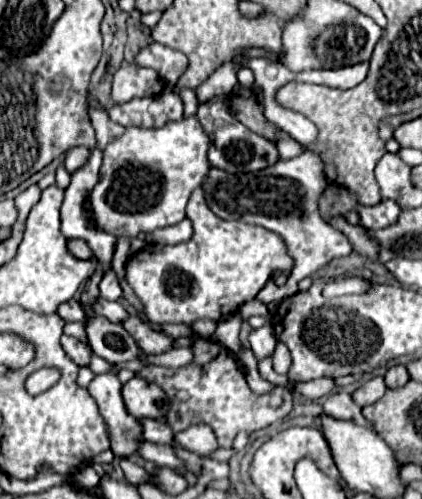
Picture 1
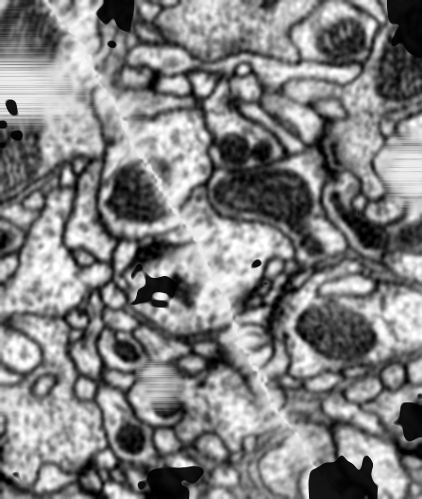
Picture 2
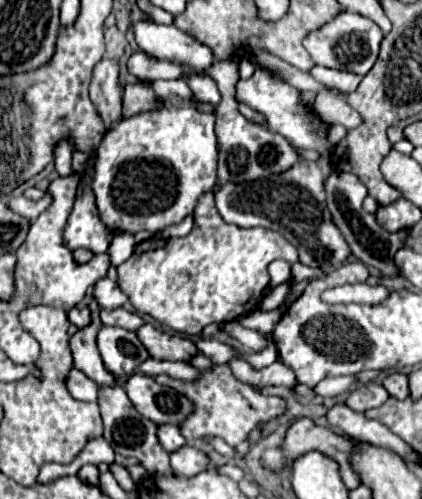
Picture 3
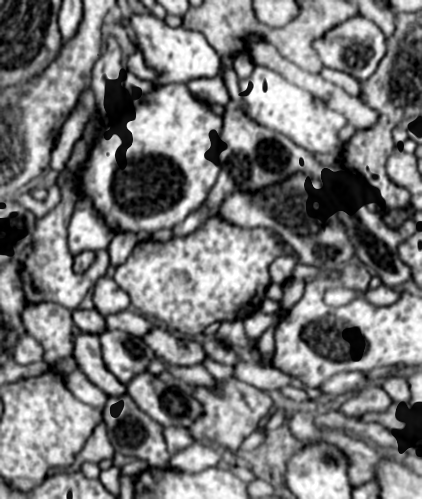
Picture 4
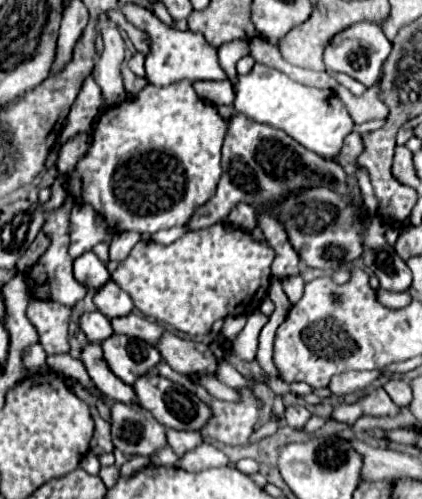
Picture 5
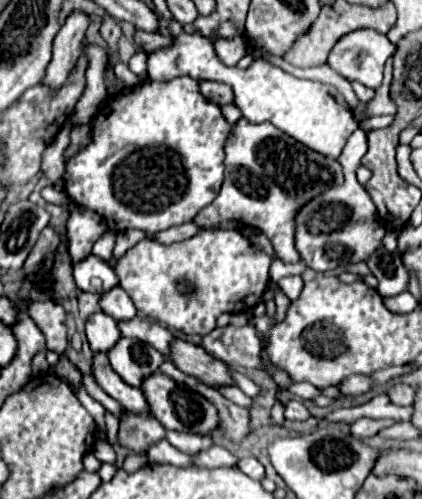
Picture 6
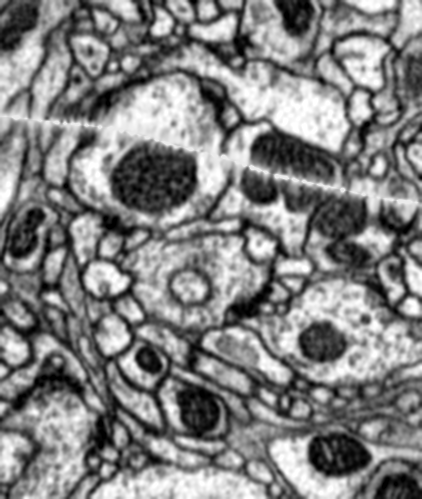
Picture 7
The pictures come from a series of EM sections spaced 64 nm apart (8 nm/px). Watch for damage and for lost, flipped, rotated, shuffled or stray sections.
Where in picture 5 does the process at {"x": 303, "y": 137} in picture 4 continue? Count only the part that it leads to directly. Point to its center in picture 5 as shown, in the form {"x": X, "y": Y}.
{"x": 314, "y": 117}

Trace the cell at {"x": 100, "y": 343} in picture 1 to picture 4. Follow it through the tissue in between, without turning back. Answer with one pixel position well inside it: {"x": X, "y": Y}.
{"x": 126, "y": 356}

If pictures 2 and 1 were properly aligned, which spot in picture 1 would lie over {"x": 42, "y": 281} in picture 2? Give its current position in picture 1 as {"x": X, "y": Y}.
{"x": 39, "y": 276}

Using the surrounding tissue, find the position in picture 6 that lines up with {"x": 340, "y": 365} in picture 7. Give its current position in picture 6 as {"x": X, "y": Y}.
{"x": 335, "y": 364}

